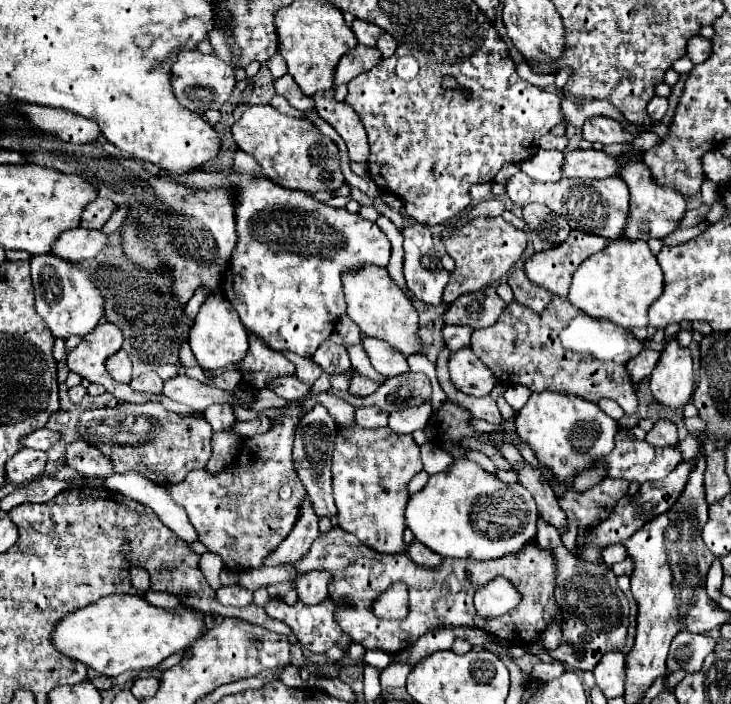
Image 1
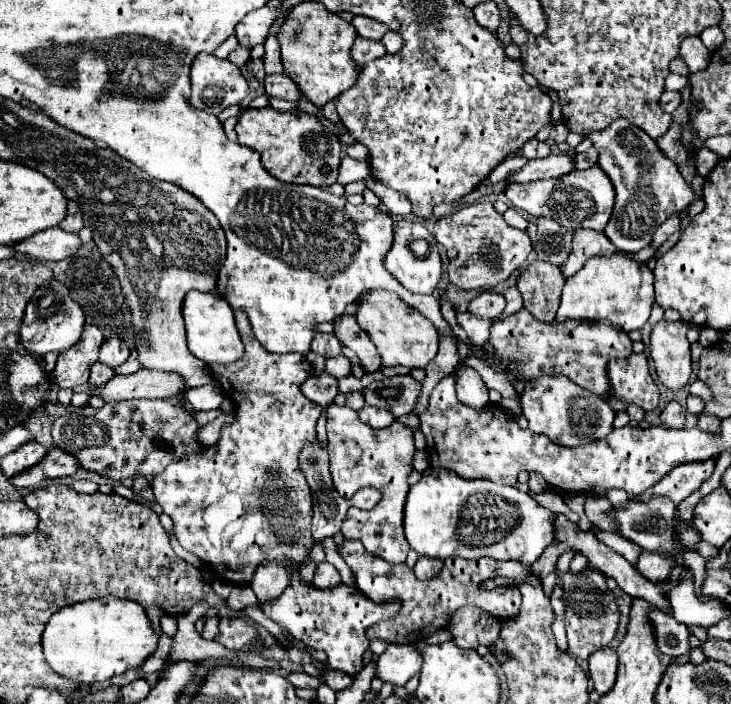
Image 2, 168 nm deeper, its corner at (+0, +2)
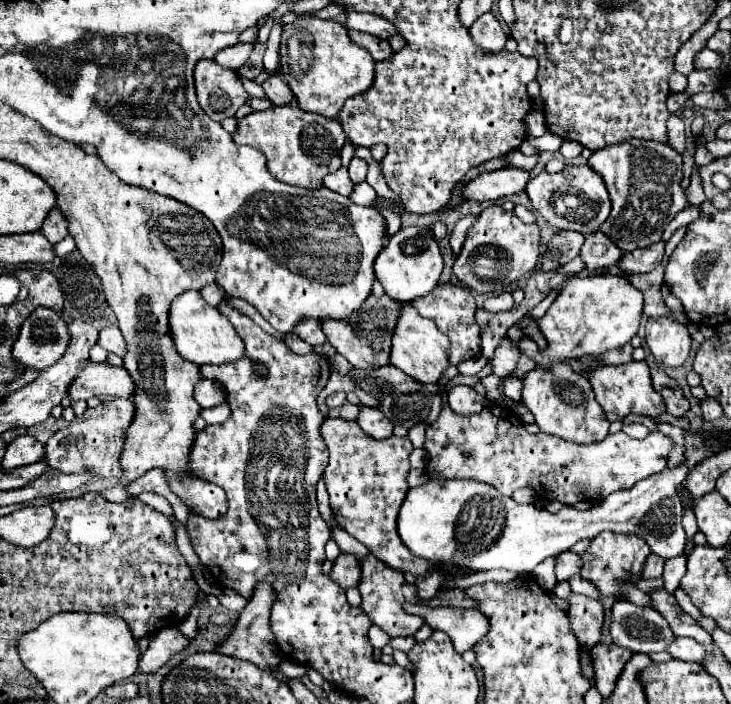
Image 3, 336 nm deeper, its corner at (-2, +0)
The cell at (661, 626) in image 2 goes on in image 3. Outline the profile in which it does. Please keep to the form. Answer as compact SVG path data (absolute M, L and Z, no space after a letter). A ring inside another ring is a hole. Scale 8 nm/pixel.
M624 599L612 607L610 635L614 643L628 647L636 653L666 651L676 639L666 619L652 607L638 607Z

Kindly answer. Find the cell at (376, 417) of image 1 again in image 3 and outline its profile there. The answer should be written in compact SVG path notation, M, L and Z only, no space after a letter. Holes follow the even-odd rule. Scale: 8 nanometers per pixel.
M360 407L360 415L358 415L358 425L362 427L364 433L368 433L374 439L384 439L392 435L392 423L390 419L386 419L386 415L382 415L382 411L378 411L376 407Z

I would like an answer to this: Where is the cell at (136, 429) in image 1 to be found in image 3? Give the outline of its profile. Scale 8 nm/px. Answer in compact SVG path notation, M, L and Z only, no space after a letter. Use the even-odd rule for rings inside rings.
M102 401L94 409L86 409L68 427L56 431L46 443L46 457L52 469L62 473L92 473L96 477L122 479L124 471L120 467L120 455L126 441L126 431L134 421L134 401Z

